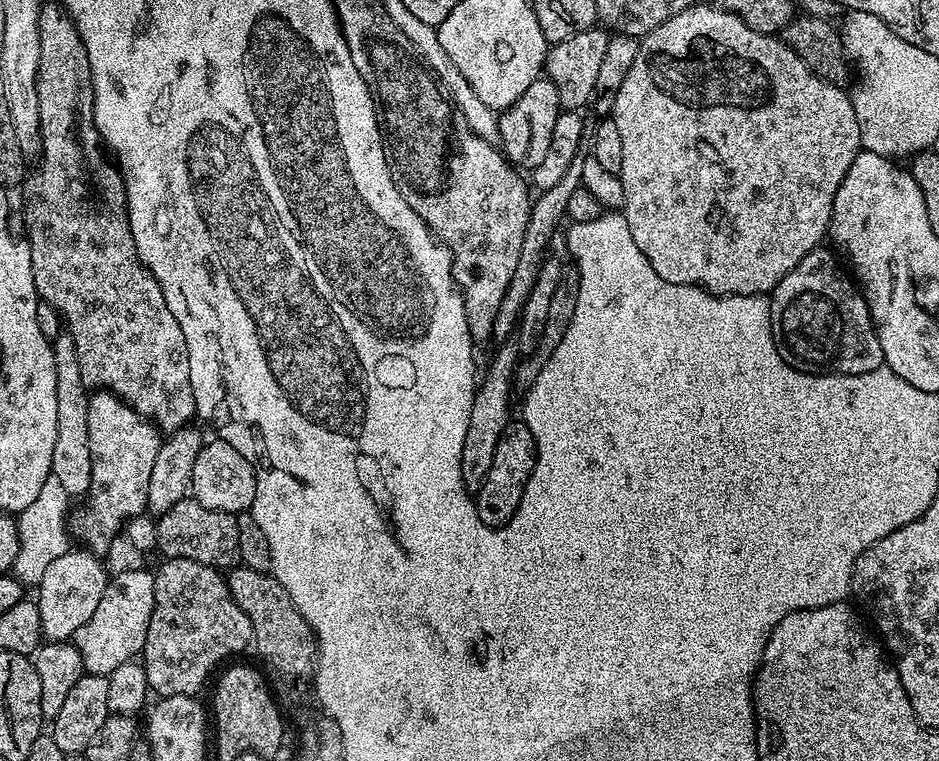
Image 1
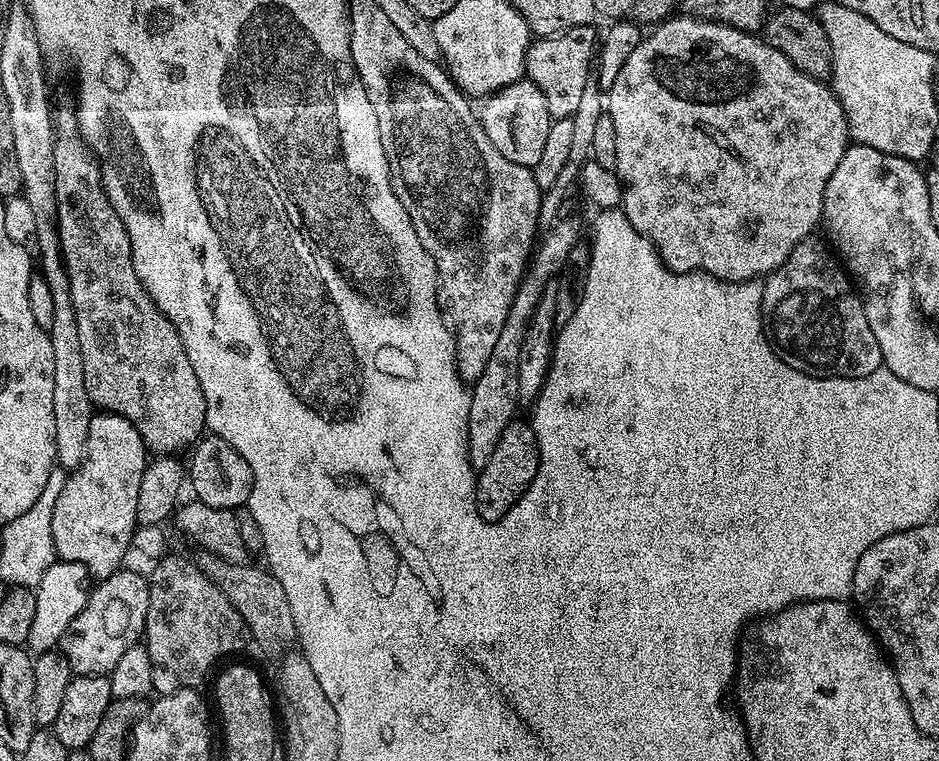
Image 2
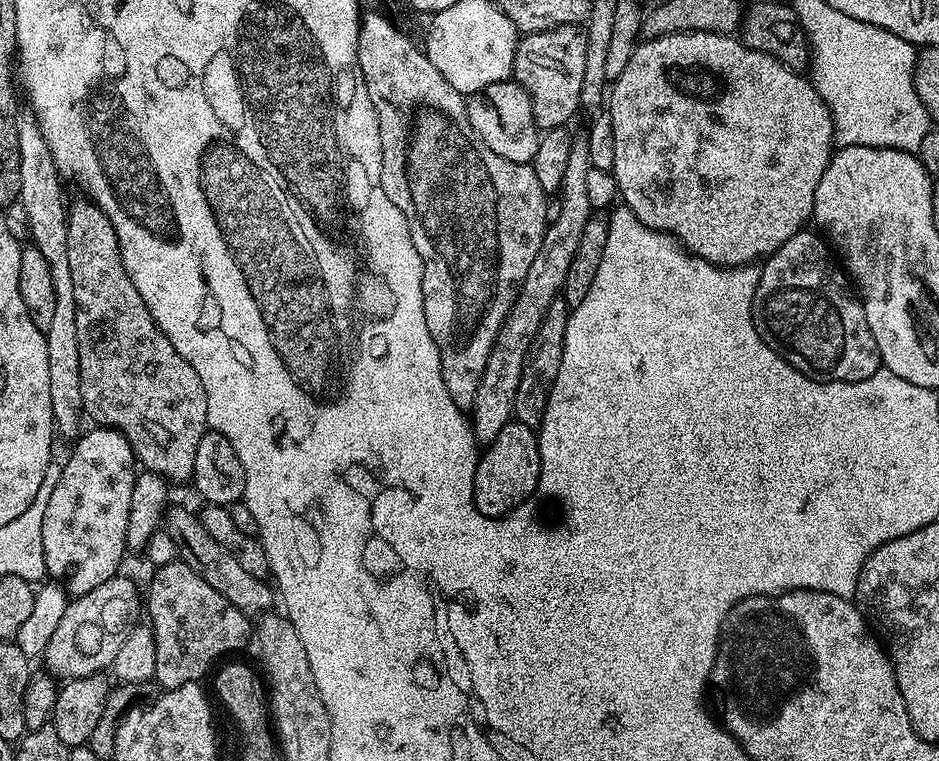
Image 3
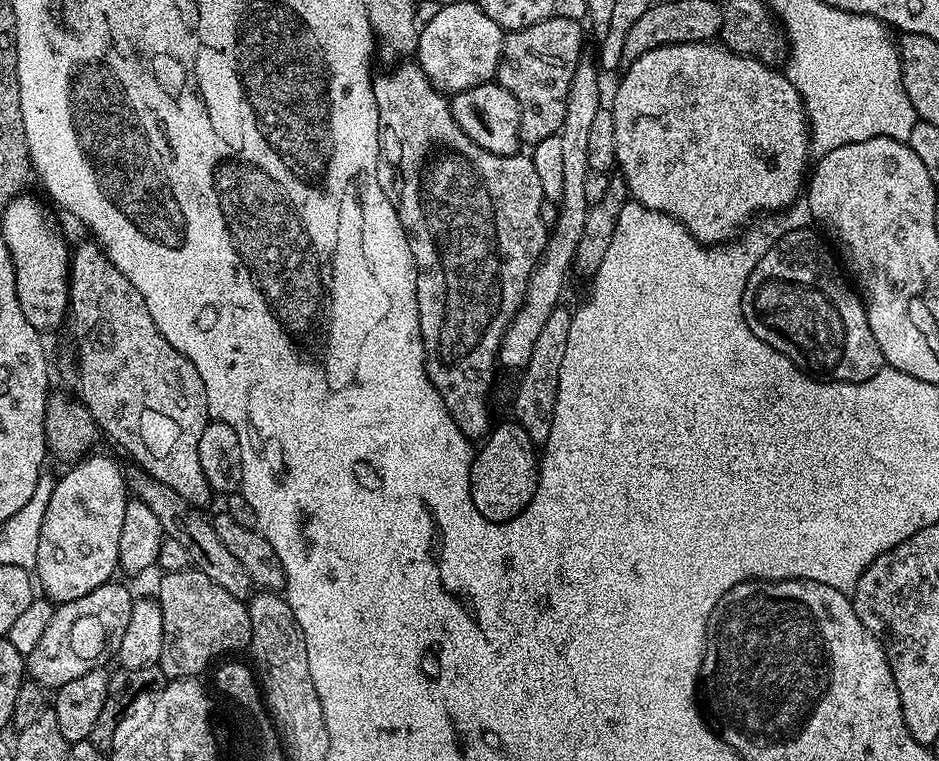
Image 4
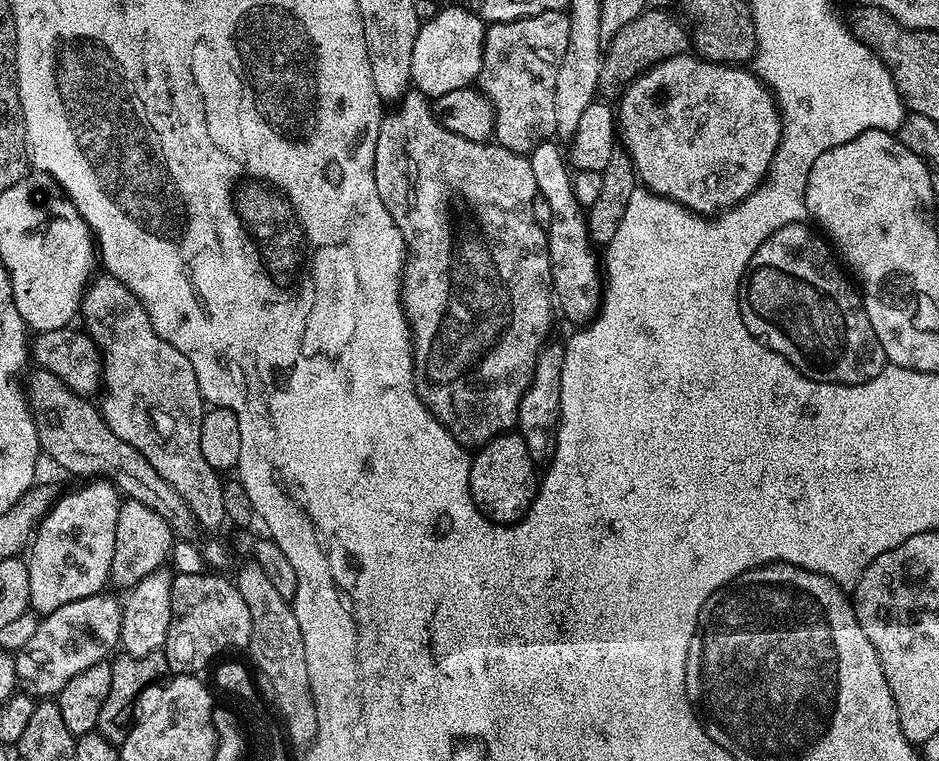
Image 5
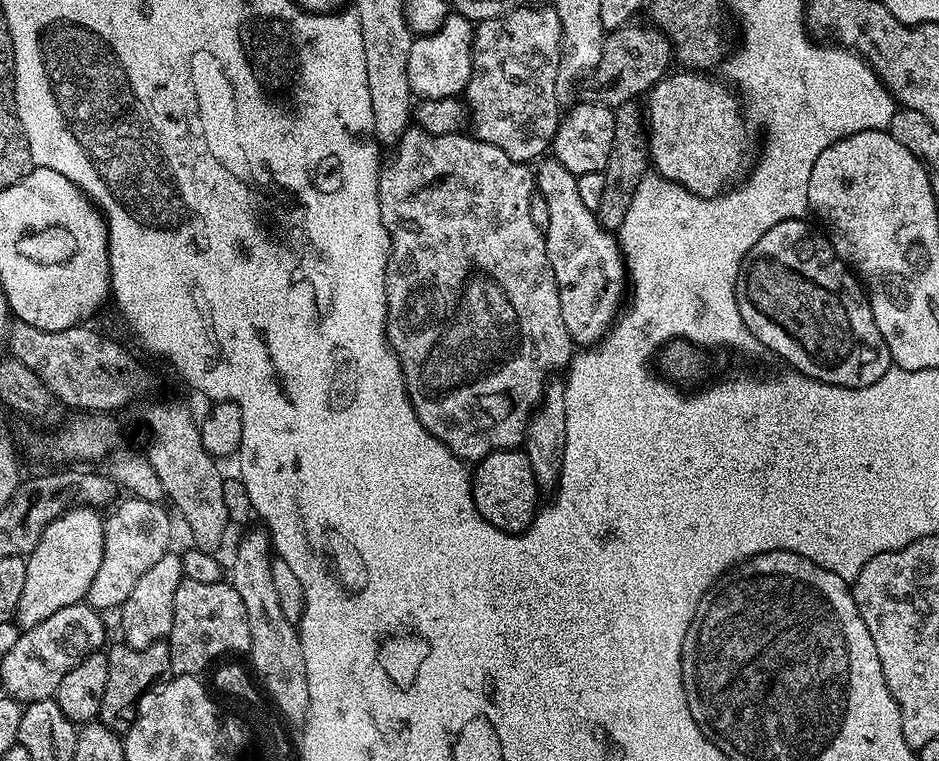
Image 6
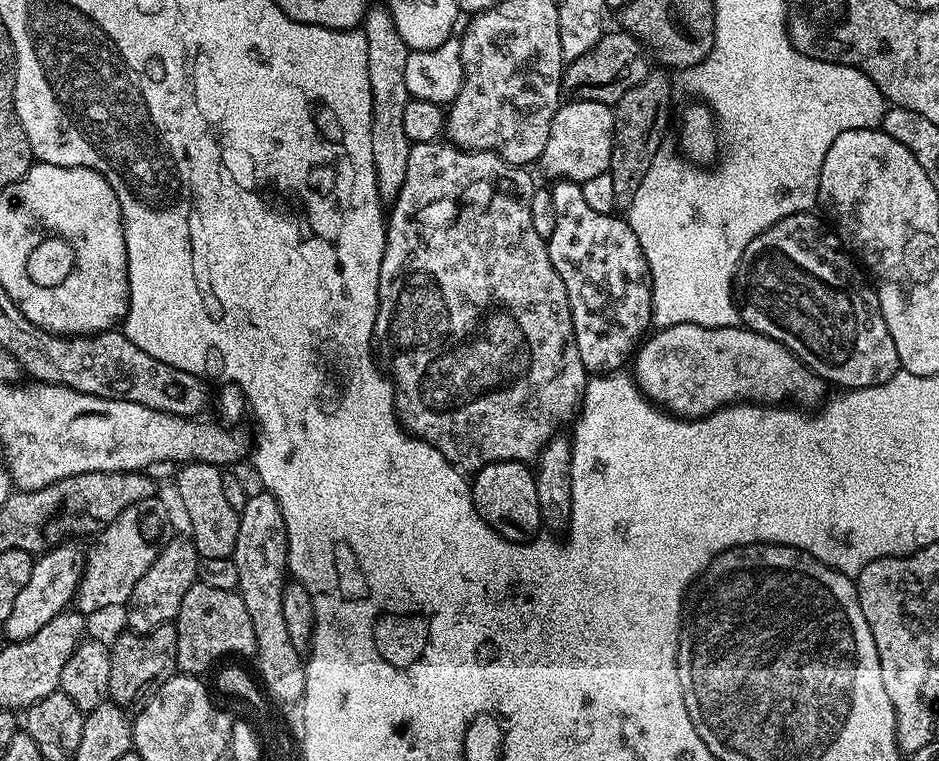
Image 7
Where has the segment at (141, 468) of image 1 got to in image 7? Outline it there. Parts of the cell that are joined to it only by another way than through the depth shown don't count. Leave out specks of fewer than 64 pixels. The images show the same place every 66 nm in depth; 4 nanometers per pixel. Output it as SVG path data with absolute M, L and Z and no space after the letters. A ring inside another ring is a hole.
M61 542L35 557L30 570L30 582L22 586L13 608L10 609L10 618L6 618L2 626L2 632L8 635L9 641L25 640L38 634L38 630L42 630L42 626L46 626L50 618L54 618L69 607L76 595L76 587L84 570L85 559L85 553L79 552L72 542Z

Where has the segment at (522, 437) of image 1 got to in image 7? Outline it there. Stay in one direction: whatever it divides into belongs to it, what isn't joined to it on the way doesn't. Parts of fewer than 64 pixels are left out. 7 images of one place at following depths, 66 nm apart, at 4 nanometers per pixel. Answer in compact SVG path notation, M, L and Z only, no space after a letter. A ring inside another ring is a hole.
M525 461L494 462L480 469L471 477L470 499L476 508L476 514L505 542L527 542L541 531L536 477Z

